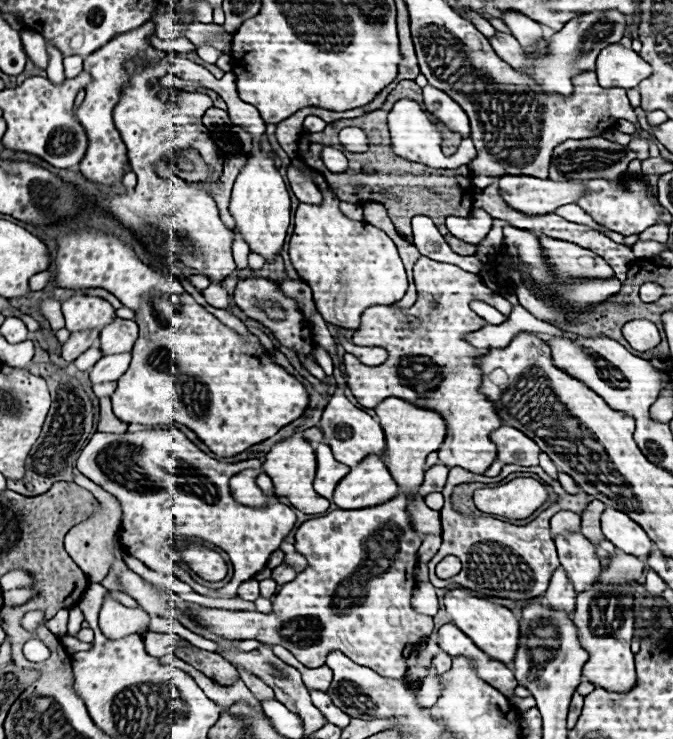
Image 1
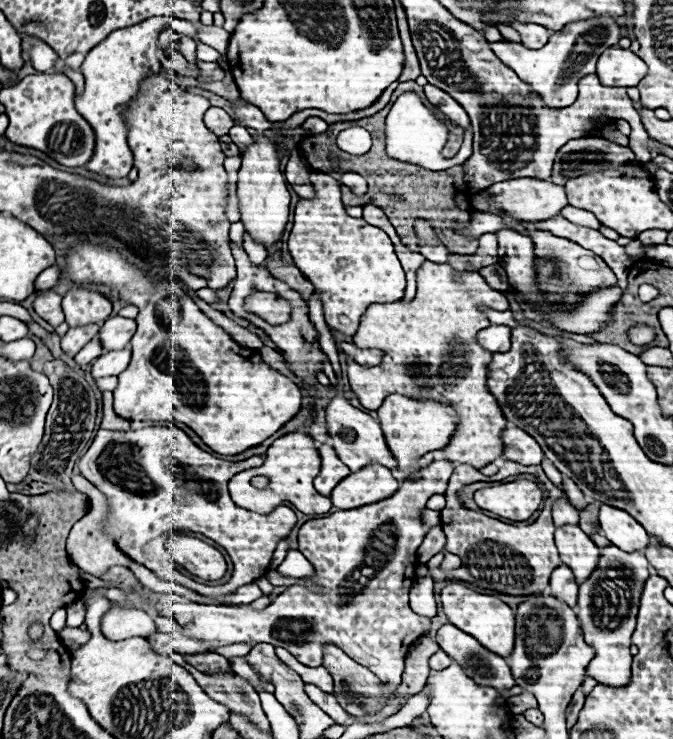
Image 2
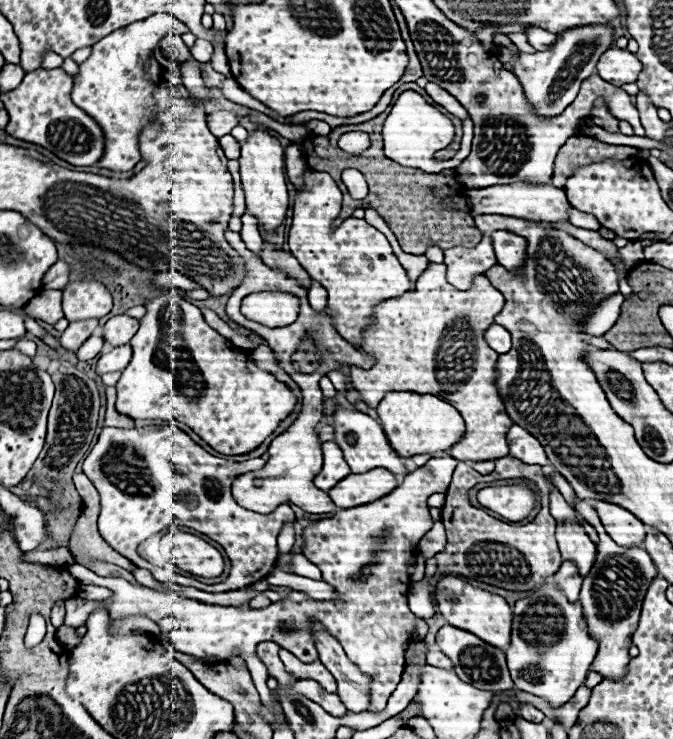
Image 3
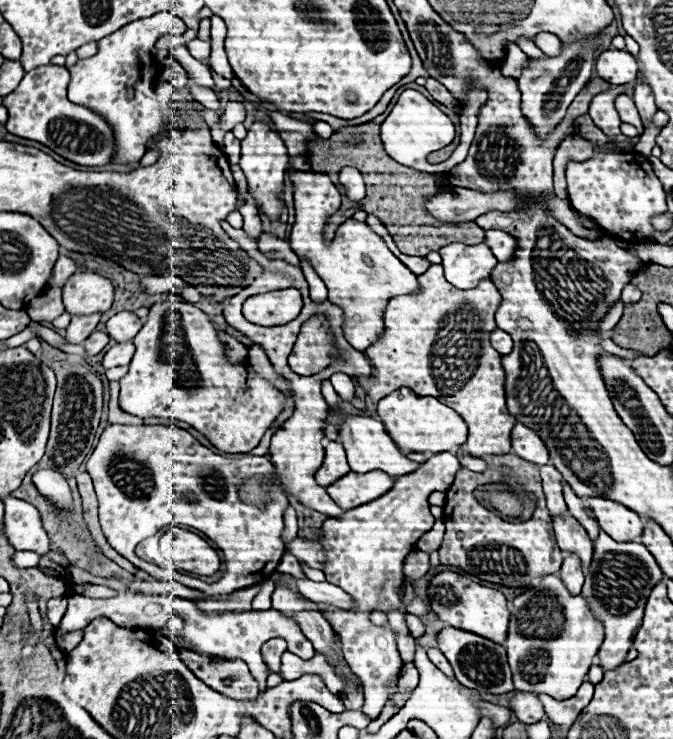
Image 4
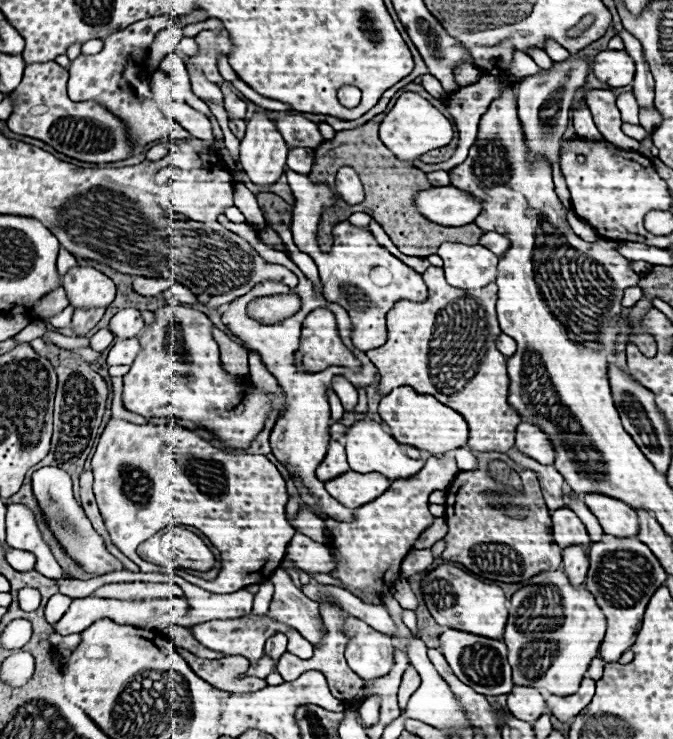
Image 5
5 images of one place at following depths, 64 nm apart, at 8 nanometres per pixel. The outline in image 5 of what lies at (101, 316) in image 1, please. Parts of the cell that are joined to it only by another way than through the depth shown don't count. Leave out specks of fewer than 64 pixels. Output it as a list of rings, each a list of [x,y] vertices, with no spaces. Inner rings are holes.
[[[90,266],[72,268],[62,286],[72,308],[108,308],[116,294],[114,282]]]

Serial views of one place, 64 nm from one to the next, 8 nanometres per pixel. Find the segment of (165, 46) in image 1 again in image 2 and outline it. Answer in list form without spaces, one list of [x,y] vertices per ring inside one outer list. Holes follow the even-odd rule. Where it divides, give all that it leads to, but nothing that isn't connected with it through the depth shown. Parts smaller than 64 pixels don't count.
[[[182,36],[182,40],[180,40],[180,44],[176,46],[186,58],[188,58],[188,62],[192,62],[192,65],[196,65],[196,42],[192,40],[192,38],[186,38],[186,36]]]

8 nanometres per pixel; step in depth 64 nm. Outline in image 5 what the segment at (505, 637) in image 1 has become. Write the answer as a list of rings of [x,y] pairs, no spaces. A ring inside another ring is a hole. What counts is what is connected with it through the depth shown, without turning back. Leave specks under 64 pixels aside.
[[[442,564],[424,576],[420,588],[424,594],[426,608],[444,628],[456,628],[462,632],[502,640],[508,620],[508,608],[506,596],[498,586],[484,584],[454,564]]]

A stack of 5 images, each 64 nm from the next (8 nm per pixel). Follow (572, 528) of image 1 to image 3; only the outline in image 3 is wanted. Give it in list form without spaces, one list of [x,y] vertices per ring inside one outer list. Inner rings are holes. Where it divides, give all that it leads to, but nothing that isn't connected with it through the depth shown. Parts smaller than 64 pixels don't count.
[[[554,488],[552,496],[550,496],[550,512],[556,518],[556,522],[564,522],[564,520],[576,520],[576,512],[574,508],[562,498],[562,494]]]

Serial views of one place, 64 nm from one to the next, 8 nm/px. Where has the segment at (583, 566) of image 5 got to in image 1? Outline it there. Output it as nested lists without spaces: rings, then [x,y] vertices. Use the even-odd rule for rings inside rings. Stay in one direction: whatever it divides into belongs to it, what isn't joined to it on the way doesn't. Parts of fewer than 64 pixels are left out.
[[[562,568],[554,572],[544,598],[546,598],[548,608],[560,608],[560,610],[568,612],[568,616],[574,612],[576,592],[574,592],[574,586],[568,582],[568,576]]]

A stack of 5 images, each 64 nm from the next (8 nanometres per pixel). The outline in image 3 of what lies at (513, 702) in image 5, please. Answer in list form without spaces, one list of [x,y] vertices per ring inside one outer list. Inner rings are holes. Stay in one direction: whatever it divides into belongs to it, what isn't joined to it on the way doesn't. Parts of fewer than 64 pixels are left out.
[[[524,704],[524,706],[518,710],[518,716],[522,716],[522,718],[528,720],[528,722],[542,722],[542,720],[544,720],[544,714],[542,714],[538,708],[530,706],[530,704]]]

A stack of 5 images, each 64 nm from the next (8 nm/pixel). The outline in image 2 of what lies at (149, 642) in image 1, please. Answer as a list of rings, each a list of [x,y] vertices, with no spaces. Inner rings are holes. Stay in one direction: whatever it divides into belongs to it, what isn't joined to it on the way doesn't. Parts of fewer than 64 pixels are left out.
[[[448,460],[432,462],[428,468],[422,468],[418,472],[416,480],[402,482],[400,490],[388,500],[382,500],[378,504],[368,504],[362,508],[338,510],[326,518],[304,522],[298,532],[298,550],[312,562],[316,570],[306,580],[314,582],[320,588],[318,592],[308,590],[308,586],[304,584],[292,584],[280,596],[276,596],[276,600],[266,610],[254,610],[250,606],[208,606],[208,608],[220,608],[220,644],[216,644],[216,640],[204,640],[200,632],[192,636],[192,632],[184,628],[184,632],[174,632],[174,634],[156,632],[152,638],[148,638],[152,650],[164,654],[168,654],[170,650],[180,654],[196,654],[196,652],[206,652],[208,644],[226,646],[238,642],[246,642],[246,644],[266,642],[290,650],[292,654],[296,654],[296,658],[302,664],[320,666],[324,656],[324,644],[336,644],[352,660],[374,672],[384,684],[396,688],[402,680],[404,658],[408,654],[410,644],[430,630],[430,618],[414,614],[408,606],[408,592],[414,584],[416,550],[424,540],[424,530],[428,532],[428,528],[420,520],[420,512],[432,494],[444,494],[452,470],[454,464]]]

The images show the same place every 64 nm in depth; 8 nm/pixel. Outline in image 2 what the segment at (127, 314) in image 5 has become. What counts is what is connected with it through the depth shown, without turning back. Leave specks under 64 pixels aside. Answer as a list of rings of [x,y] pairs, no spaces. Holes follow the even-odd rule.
[[[112,316],[106,320],[106,324],[100,328],[100,344],[108,352],[128,348],[132,336],[136,334],[136,322],[122,316]]]

